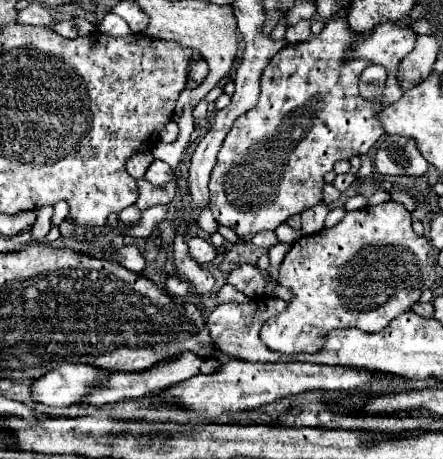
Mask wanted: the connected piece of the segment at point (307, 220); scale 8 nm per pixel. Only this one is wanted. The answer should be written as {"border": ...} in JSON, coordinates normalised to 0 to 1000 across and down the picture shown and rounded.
{"border":[[[718,442],[682,464],[682,508],[713,508],[731,495],[731,477],[740,468],[740,451],[731,442]]]}

